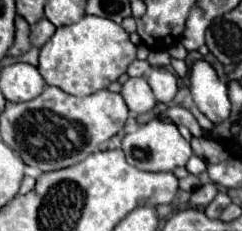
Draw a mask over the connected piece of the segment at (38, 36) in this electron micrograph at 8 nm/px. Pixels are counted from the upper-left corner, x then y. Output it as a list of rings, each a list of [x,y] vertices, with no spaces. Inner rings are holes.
[[[41,19],[33,31],[31,31],[31,45],[35,47],[41,47],[43,43],[49,41],[49,37],[55,33],[55,25],[49,21],[49,19]]]

